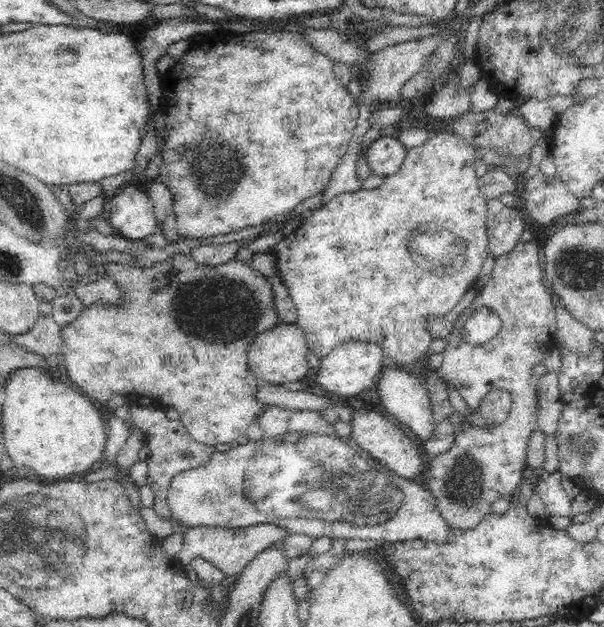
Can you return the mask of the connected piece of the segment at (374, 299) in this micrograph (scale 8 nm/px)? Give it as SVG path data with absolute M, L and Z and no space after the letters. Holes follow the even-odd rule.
M431 134L427 138L427 142L423 146L415 146L415 148L410 148L406 150L405 160L401 168L393 173L391 176L384 177L383 183L373 189L361 189L355 192L344 192L335 196L333 200L326 202L321 208L313 208L311 215L304 220L304 223L298 227L292 234L283 237L282 241L279 241L274 250L270 253L276 258L276 269L278 272L277 276L283 282L283 285L289 291L291 300L293 300L293 305L297 309L297 322L296 326L305 332L306 340L308 343L308 350L311 354L317 357L317 362L325 359L338 345L349 340L355 340L365 343L376 343L381 346L385 359L387 358L387 364L391 368L402 367L408 369L411 365L415 364L421 356L425 356L427 352L430 352L431 344L434 339L429 335L429 331L426 328L432 317L446 316L451 312L457 304L461 303L461 299L464 294L477 282L478 276L480 275L481 268L483 268L483 262L489 256L489 235L487 235L487 230L485 230L485 224L487 224L487 210L488 210L488 200L483 196L482 192L477 187L477 176L475 175L475 158L480 158L489 169L495 167L506 166L508 172L512 173L516 177L521 176L527 168L529 168L530 154L523 154L523 156L517 156L517 158L512 158L512 156L504 155L500 156L496 148L479 148L473 146L469 141L465 140L459 135L445 134ZM423 222L431 222L431 224L437 224L445 230L451 230L453 234L461 236L465 242L467 242L467 254L465 254L465 264L461 267L461 270L451 276L451 278L439 278L439 276L433 276L433 278L427 278L427 272L423 270L417 270L417 266L413 264L413 260L409 258L409 252L407 252L407 240L411 238L411 232L423 224Z

